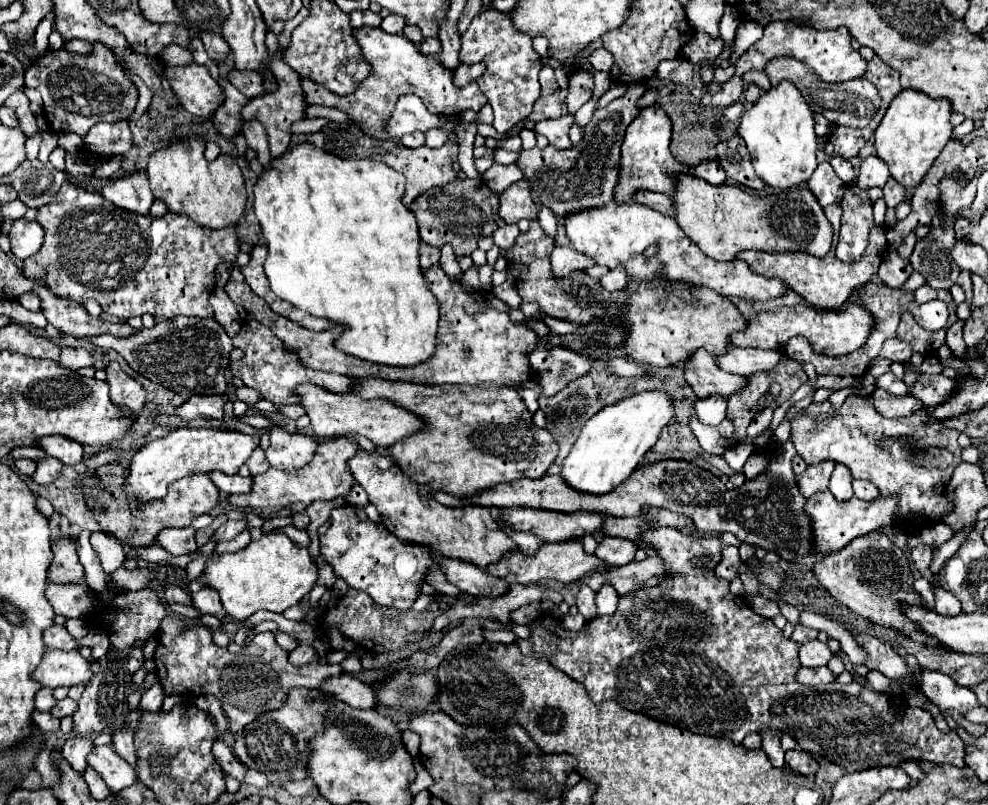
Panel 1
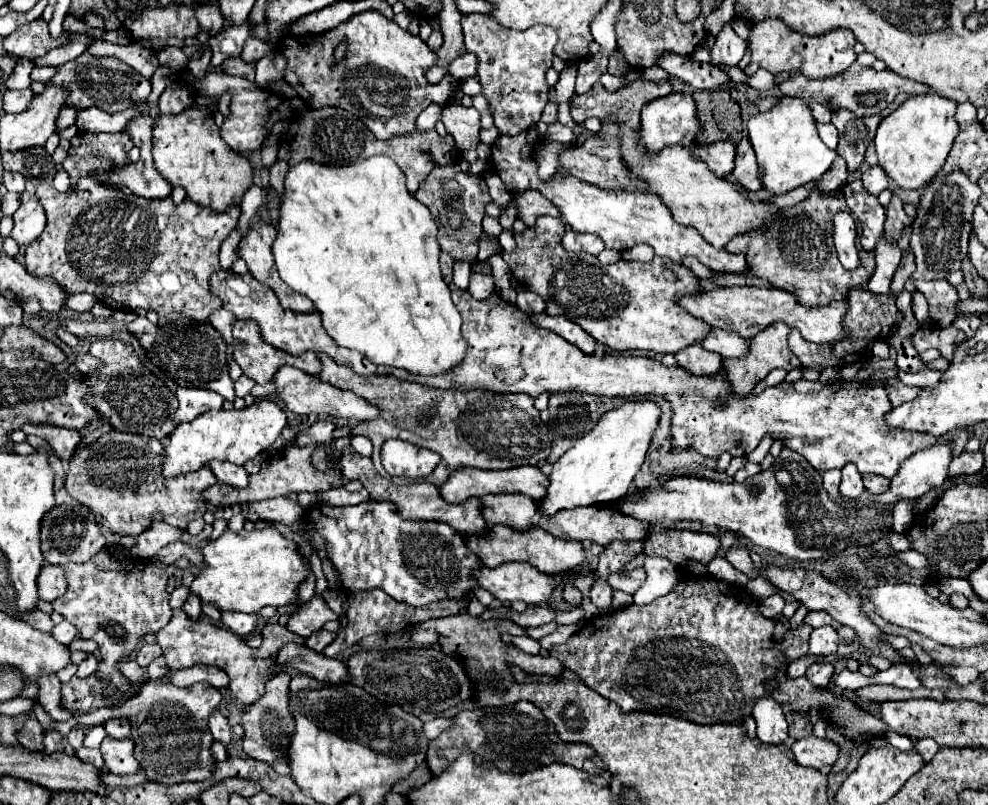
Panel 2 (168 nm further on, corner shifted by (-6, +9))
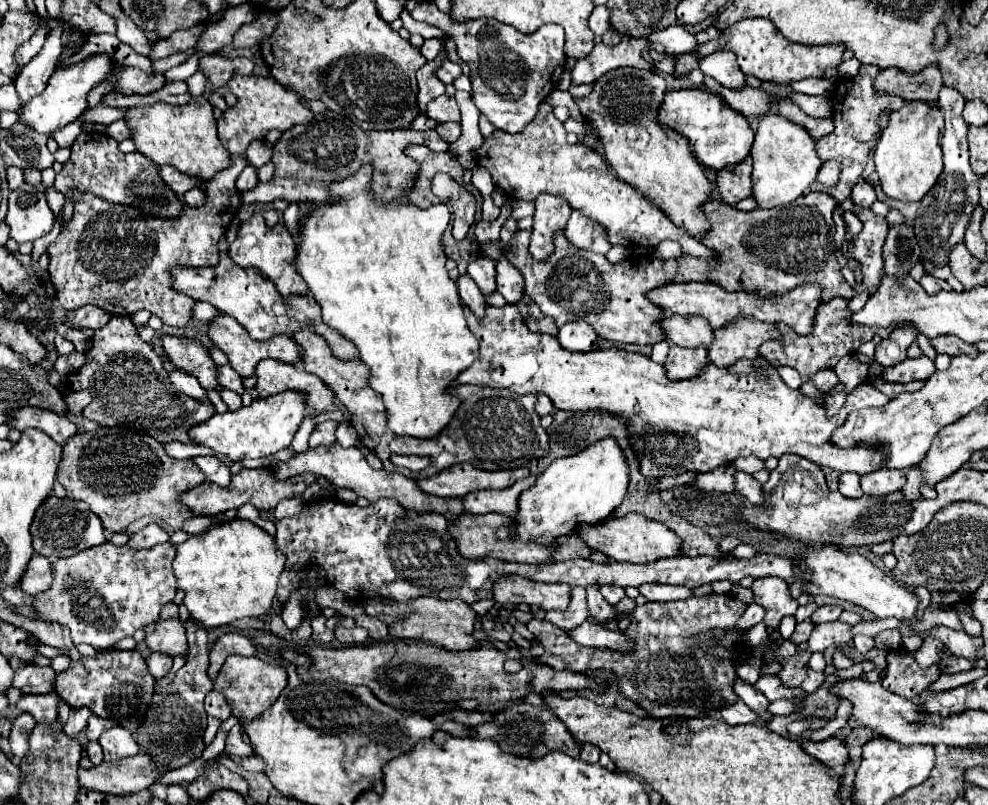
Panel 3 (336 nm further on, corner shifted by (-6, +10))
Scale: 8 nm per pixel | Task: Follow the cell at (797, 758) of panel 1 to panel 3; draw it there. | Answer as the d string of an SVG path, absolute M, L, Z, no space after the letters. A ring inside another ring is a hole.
M826 738L822 742L812 742L812 740L802 740L802 748L806 754L818 758L826 766L838 766L848 760L848 750L840 738Z

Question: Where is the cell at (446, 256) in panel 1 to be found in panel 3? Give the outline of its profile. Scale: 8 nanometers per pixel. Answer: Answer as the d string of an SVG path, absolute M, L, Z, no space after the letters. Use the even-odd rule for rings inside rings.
M462 274L462 276L458 278L456 286L458 286L458 294L460 294L462 302L464 302L468 308L472 308L472 312L474 312L478 318L482 318L482 316L484 316L484 306L486 306L486 302L484 302L484 296L482 296L480 288L476 286L476 282L474 282L468 274Z

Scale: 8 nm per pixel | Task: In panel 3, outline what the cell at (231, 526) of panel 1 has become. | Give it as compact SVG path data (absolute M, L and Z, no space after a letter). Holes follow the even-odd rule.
M286 498L286 500L282 500L282 502L278 502L278 506L274 508L274 518L276 520L282 520L284 516L294 516L294 514L298 514L300 510L302 510L302 500L300 498Z

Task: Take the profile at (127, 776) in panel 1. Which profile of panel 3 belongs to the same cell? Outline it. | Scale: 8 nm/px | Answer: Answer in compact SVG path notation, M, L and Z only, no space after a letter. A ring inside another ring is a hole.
M114 726L110 730L106 730L100 738L98 738L100 746L104 748L104 760L120 760L120 758L128 758L140 752L136 740L132 738L132 732L122 728L122 726Z

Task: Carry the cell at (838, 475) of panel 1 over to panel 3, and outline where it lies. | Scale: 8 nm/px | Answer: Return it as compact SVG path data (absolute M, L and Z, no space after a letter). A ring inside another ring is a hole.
M844 472L844 474L840 476L840 486L838 486L838 490L840 490L844 496L848 496L848 498L860 498L860 496L864 494L862 488L860 488L860 476L854 474L854 472Z

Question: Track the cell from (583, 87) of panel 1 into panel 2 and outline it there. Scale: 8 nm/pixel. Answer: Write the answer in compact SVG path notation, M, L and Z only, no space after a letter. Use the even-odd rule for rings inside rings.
M638 77L632 81L632 87L624 87L620 93L608 93L600 83L596 83L588 93L580 95L572 103L572 117L576 123L582 123L582 119L598 117L604 121L608 113L614 113L618 117L620 125L620 153L622 159L630 171L632 177L642 179L650 191L660 195L662 203L670 209L672 217L682 223L694 227L712 247L724 249L724 245L740 233L752 231L762 227L770 213L776 213L776 207L762 203L762 201L748 201L734 189L734 185L722 177L716 177L702 159L692 157L690 151L682 145L670 145L664 147L660 153L646 153L644 145L640 143L640 111L646 103L664 97L672 93L672 85L668 79L662 81L648 81L644 77Z

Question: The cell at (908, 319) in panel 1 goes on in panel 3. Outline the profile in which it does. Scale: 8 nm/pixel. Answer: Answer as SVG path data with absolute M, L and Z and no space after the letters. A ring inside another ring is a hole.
M924 274L924 276L922 276L922 280L920 280L920 286L922 286L922 288L928 292L928 294L938 294L940 290L952 290L948 282L944 282L944 280L938 280L938 278L930 276L930 274Z

